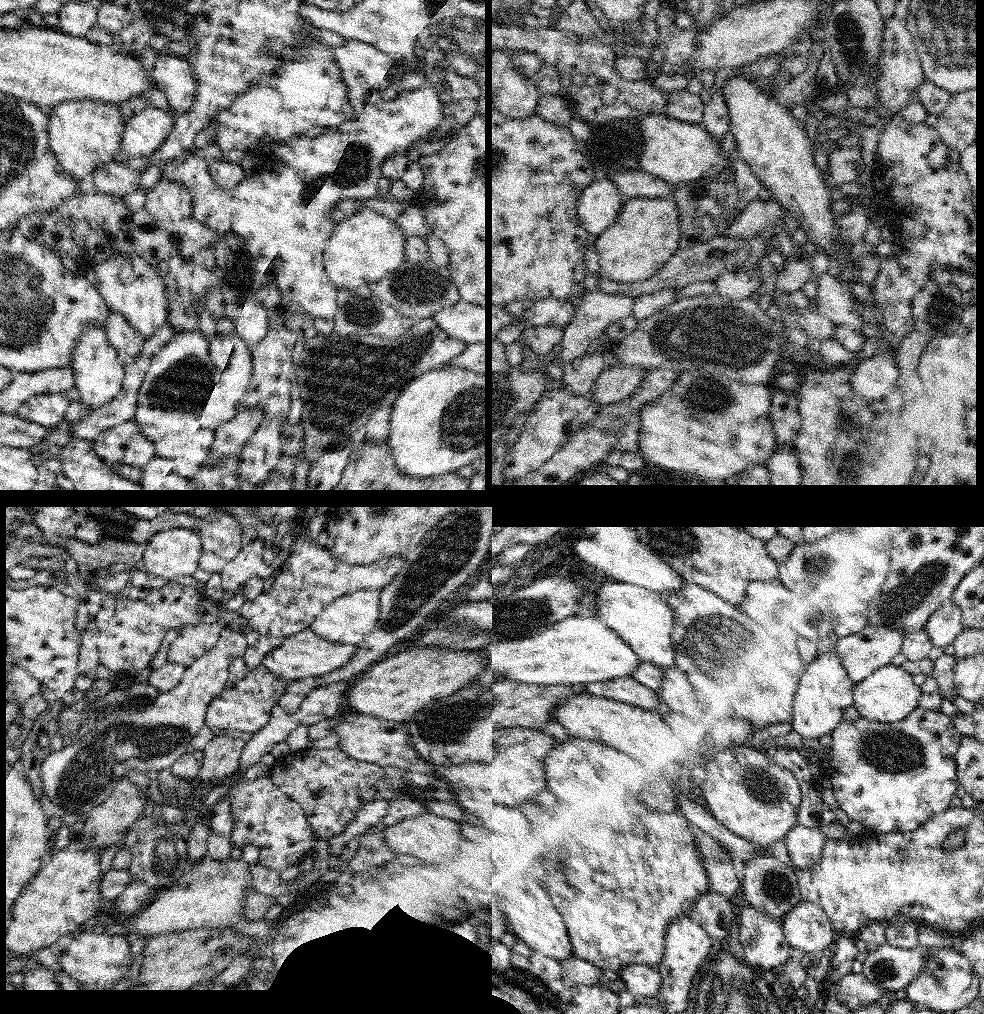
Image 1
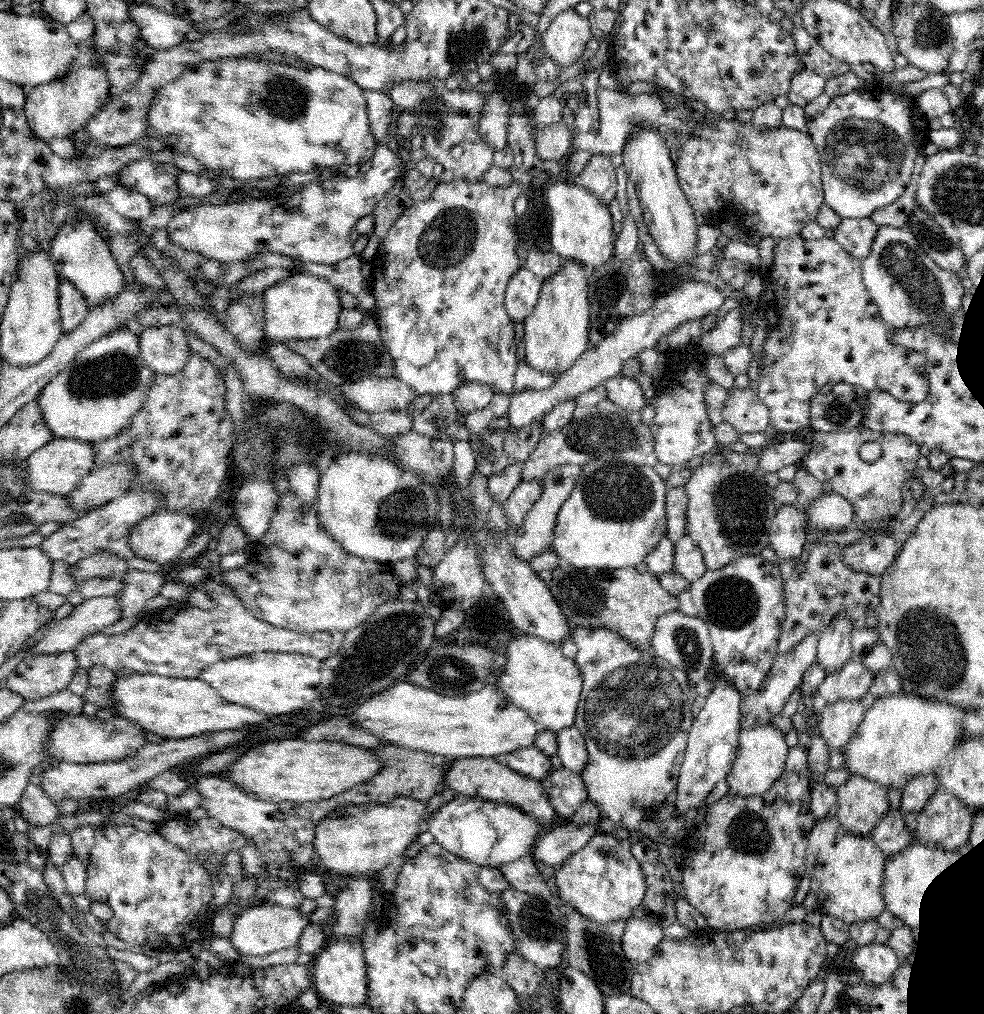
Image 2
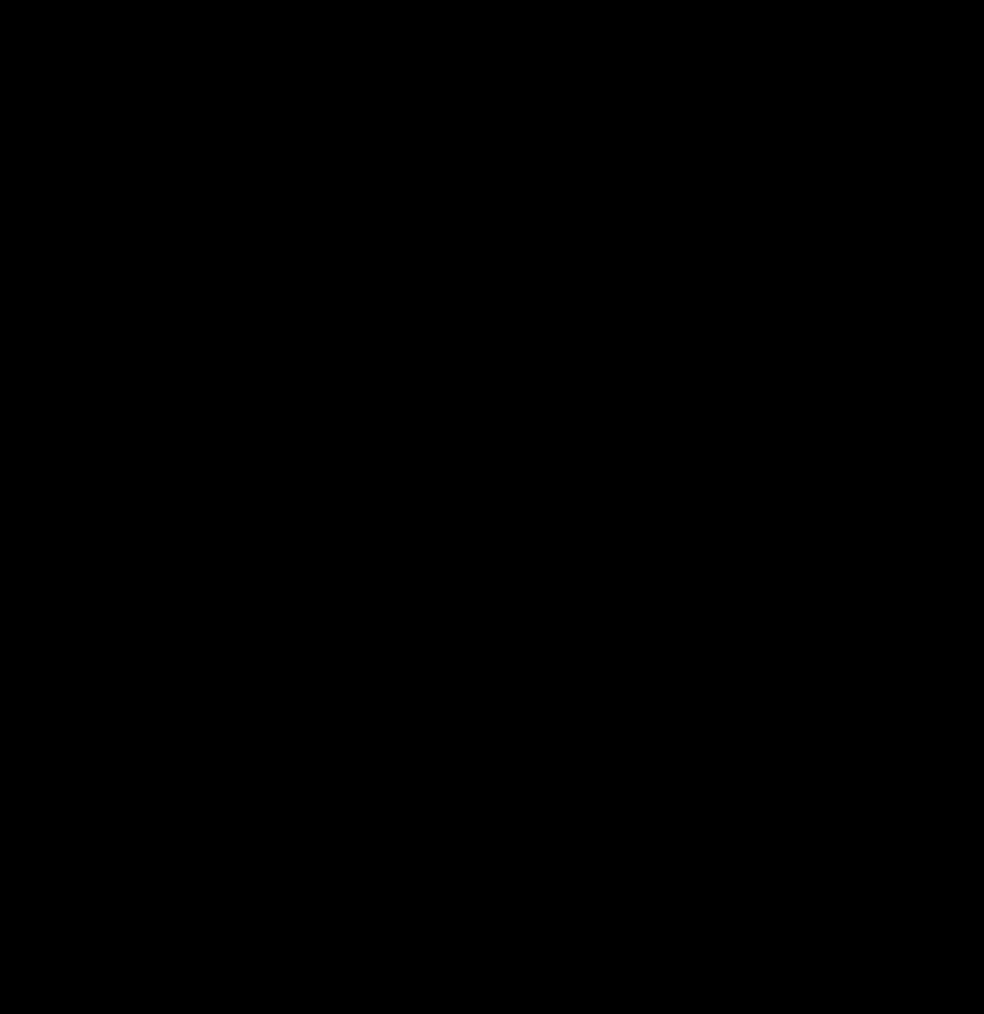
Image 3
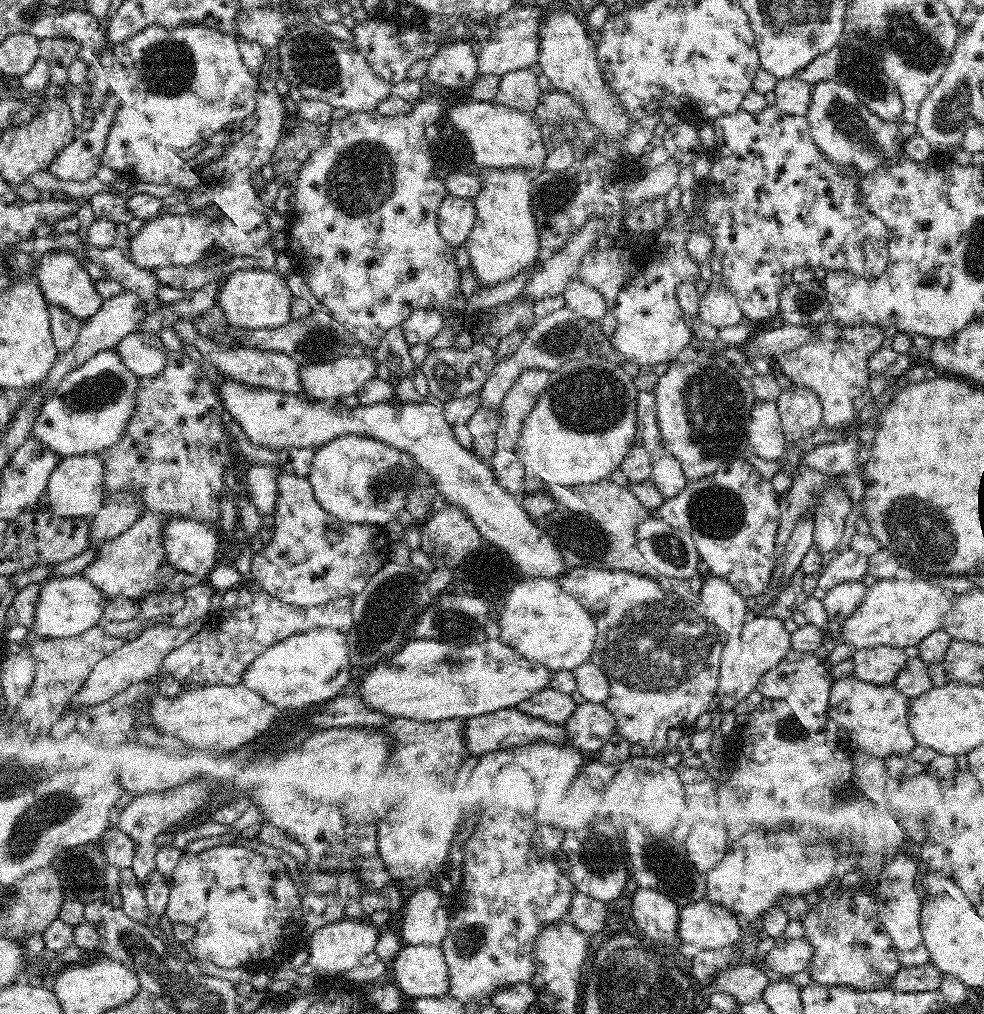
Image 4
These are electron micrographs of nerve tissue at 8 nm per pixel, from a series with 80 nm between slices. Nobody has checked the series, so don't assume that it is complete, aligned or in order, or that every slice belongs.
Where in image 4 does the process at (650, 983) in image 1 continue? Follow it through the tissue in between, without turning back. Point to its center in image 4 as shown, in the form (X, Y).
(514, 1001)

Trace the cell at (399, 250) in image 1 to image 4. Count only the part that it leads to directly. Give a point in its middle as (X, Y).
(252, 299)

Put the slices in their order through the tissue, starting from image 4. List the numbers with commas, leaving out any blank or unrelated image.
4, 2, 1

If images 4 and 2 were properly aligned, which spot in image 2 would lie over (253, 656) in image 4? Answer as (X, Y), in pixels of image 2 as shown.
(204, 655)

